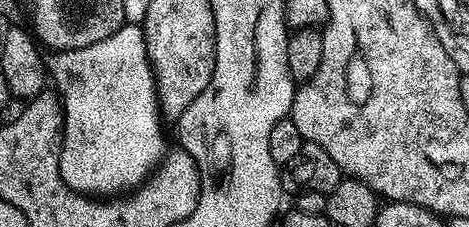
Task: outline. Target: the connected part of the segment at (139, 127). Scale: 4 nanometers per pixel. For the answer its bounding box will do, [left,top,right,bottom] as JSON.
[46,23,169,199]

